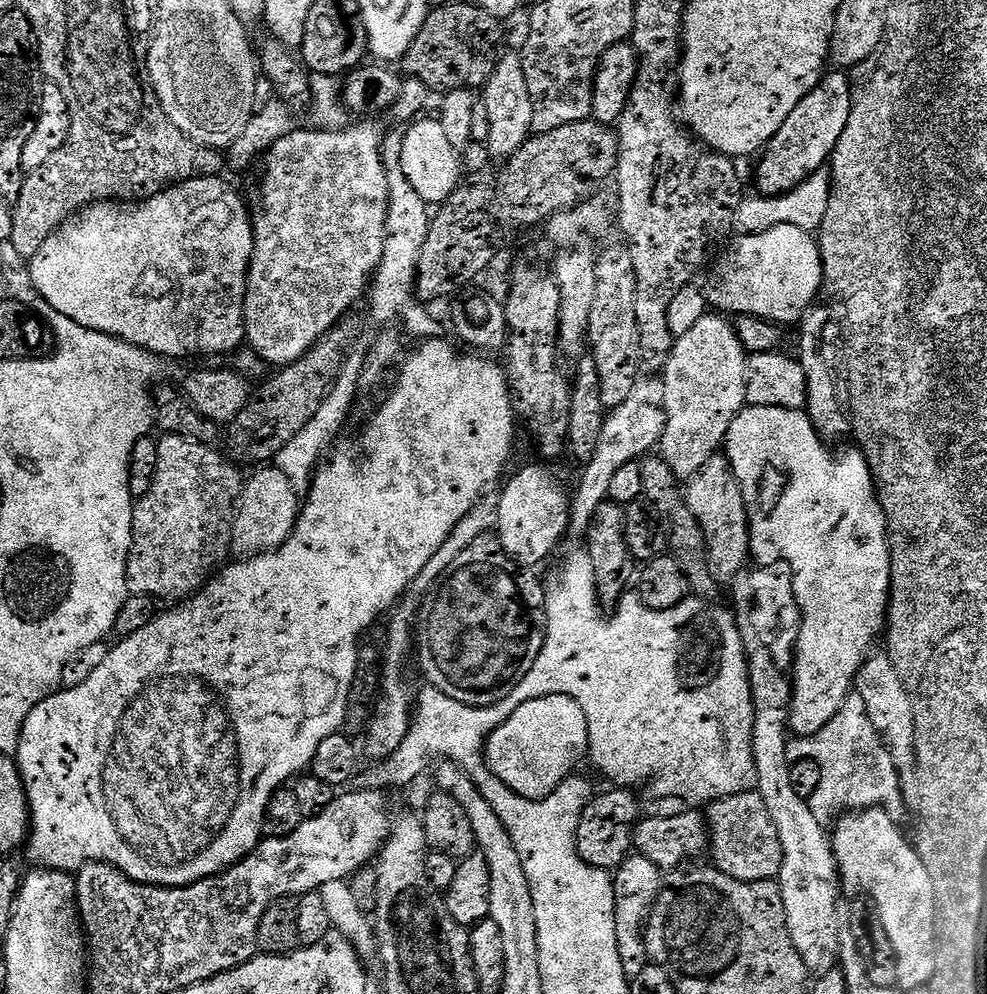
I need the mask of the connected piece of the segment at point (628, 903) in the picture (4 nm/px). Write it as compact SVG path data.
M629 854L615 869L616 886L616 937L618 938L618 958L622 958L622 970L629 978L642 974L649 964L648 948L644 945L644 925L652 914L652 907L662 891L661 869L639 854Z

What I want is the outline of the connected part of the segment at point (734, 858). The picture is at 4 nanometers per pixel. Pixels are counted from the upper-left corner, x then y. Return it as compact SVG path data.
M757 791L743 792L714 800L706 808L711 863L722 874L742 882L776 880L783 864L778 829Z

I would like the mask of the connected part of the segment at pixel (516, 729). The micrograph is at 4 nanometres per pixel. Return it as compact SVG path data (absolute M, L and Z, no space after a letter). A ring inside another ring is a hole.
M543 696L526 702L489 734L483 755L489 770L512 792L541 800L573 775L576 763L589 755L586 714L569 696Z

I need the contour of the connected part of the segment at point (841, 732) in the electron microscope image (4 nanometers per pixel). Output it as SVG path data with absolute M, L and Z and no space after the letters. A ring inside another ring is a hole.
M849 694L846 702L830 718L821 732L799 741L800 748L809 760L816 760L822 768L828 768L828 784L836 788L836 808L844 813L864 808L883 808L896 818L902 817L900 803L904 796L898 770L887 746L875 729L867 713L866 704L857 694Z

